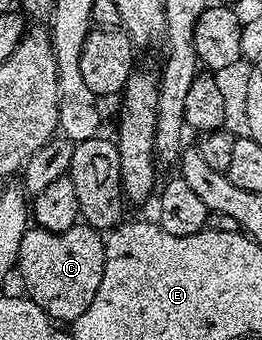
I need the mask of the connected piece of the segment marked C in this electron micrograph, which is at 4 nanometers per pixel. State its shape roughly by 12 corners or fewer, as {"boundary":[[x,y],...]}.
{"boundary":[[27,228],[25,297],[72,324],[100,288],[103,235]]}

